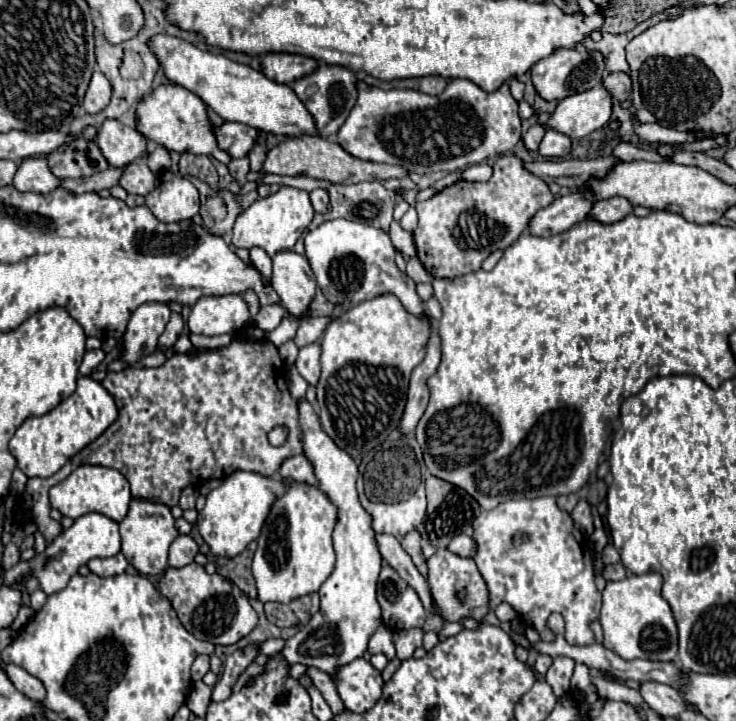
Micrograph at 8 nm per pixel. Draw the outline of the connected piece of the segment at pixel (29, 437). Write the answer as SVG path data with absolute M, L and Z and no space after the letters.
M90 376L78 378L78 388L72 396L62 400L54 410L42 416L30 416L16 430L10 440L10 452L18 462L18 468L28 476L48 478L58 472L68 458L78 454L84 446L94 442L114 420L118 418L118 408L114 398L106 392L106 388Z

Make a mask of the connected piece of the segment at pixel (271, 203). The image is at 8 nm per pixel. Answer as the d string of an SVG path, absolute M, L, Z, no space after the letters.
M282 186L276 194L270 194L268 198L258 198L250 208L238 214L236 224L232 228L232 244L240 248L264 248L270 256L282 250L290 250L296 240L304 234L308 224L314 218L310 194L306 190Z

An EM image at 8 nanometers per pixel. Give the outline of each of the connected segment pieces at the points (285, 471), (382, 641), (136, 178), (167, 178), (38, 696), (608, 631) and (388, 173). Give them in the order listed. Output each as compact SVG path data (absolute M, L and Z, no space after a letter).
M292 456L286 458L278 470L278 474L282 478L290 478L296 482L306 482L306 484L316 484L314 482L314 470L310 470L310 462L306 462L306 458L300 456Z
M380 626L380 628L374 632L374 636L370 638L368 652L370 652L370 654L384 652L388 660L396 658L396 650L394 650L394 644L392 644L392 630L386 628L386 626Z
M142 160L126 166L122 172L122 178L120 178L120 186L128 194L140 194L140 196L146 196L154 188L154 182L156 182L156 176Z
M164 172L156 188L146 196L146 206L160 222L180 222L198 214L200 200L192 182Z
M6 664L6 674L10 678L10 682L16 686L16 690L20 694L24 694L26 698L34 700L34 702L42 702L46 696L46 690L42 686L42 682L34 676L30 676L26 670L22 670L20 666L14 664Z
M658 572L628 576L620 582L608 582L602 592L602 646L624 660L640 658L652 662L672 662L678 654L678 628L660 590L662 576Z
M314 136L314 138L288 138L280 142L276 148L272 148L264 160L266 174L284 174L284 176L310 176L316 180L328 180L332 184L358 184L364 180L388 180L388 178L408 178L410 172L404 166L398 164L378 164L354 158L348 154L340 144L330 142L326 138Z

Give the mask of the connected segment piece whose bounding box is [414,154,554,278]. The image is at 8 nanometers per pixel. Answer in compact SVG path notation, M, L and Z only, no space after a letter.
M514 154L500 156L494 162L494 174L488 182L458 180L416 204L420 218L414 230L418 258L434 278L460 278L476 272L492 252L512 246L528 230L534 214L552 204L552 200L554 194L548 184L532 174L524 166L524 160Z

